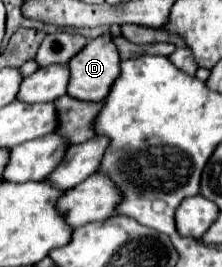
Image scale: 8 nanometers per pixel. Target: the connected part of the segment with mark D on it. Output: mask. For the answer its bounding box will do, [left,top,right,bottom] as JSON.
[67,35,119,103]

